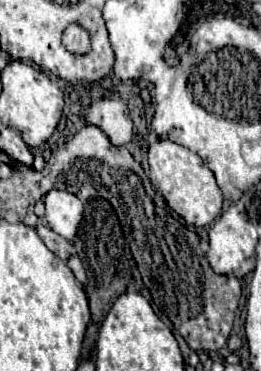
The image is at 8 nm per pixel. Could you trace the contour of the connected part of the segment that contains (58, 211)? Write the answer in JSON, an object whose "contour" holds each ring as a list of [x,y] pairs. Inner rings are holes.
{"contour":[[[48,191],[44,197],[46,215],[44,221],[62,237],[74,239],[78,225],[82,221],[84,205],[82,201],[68,191]]]}

